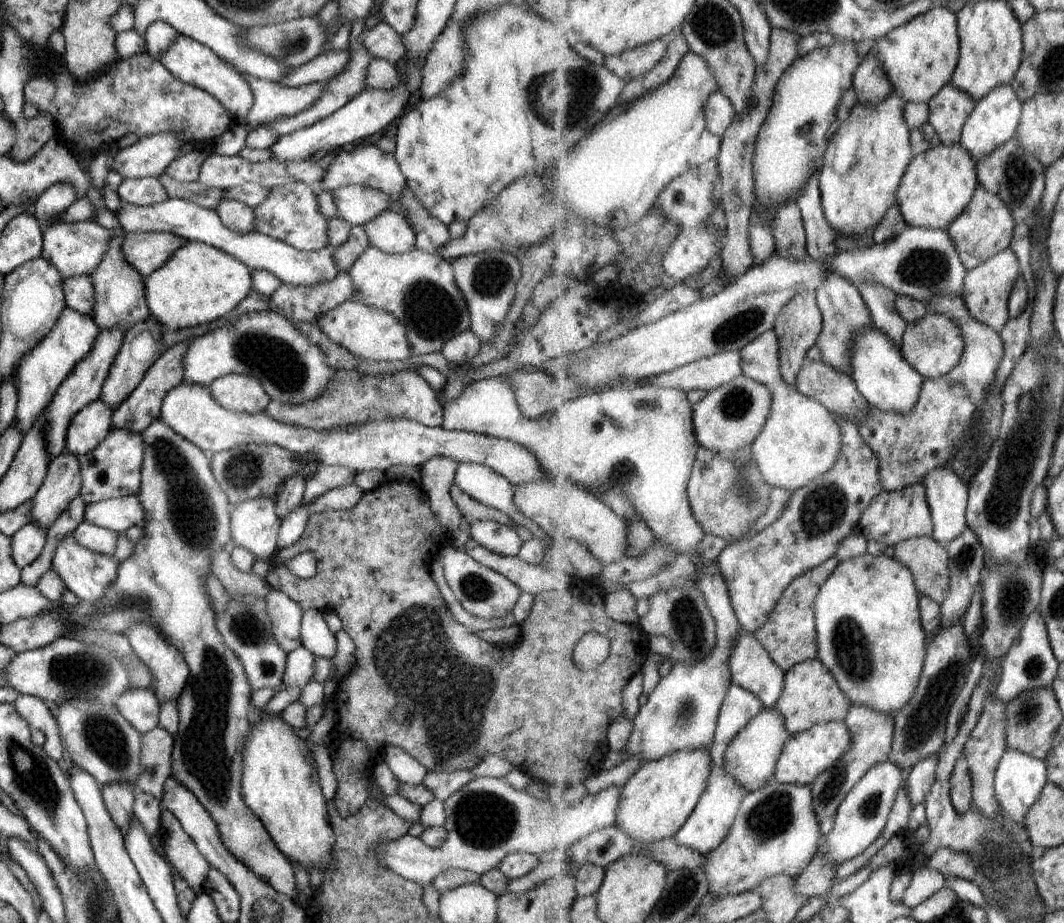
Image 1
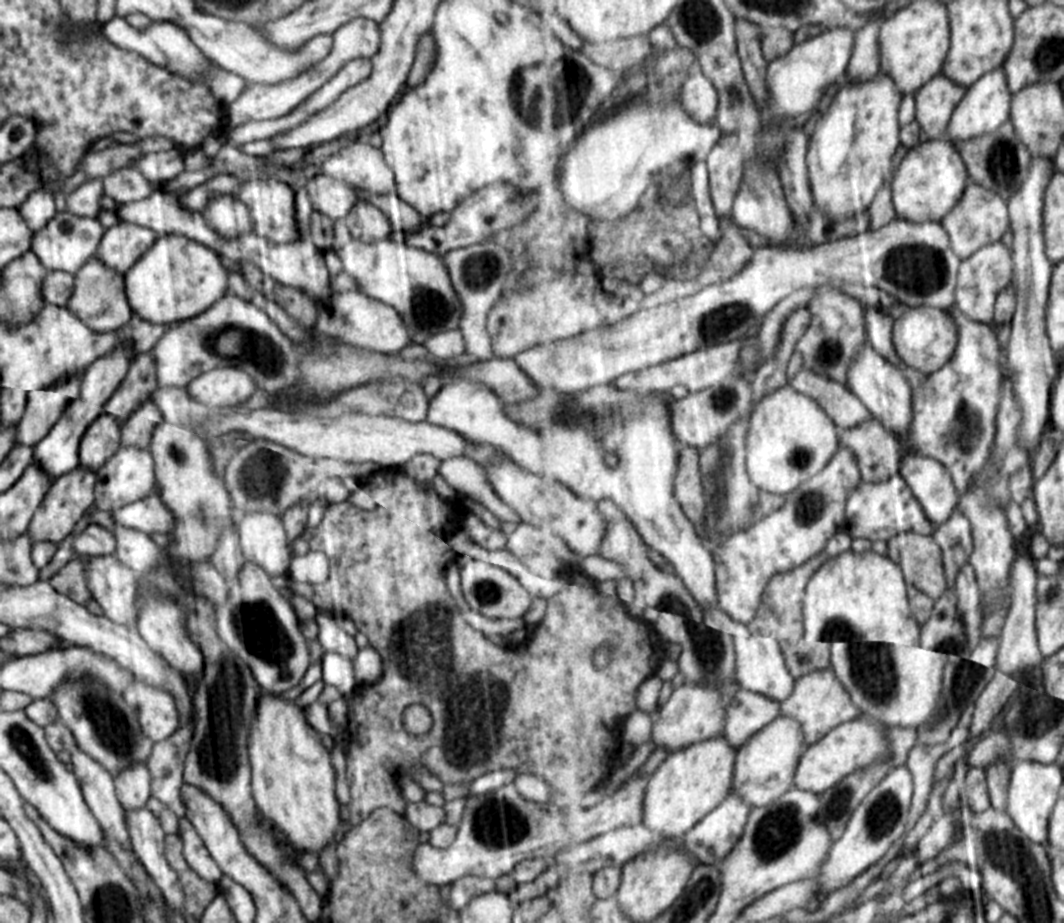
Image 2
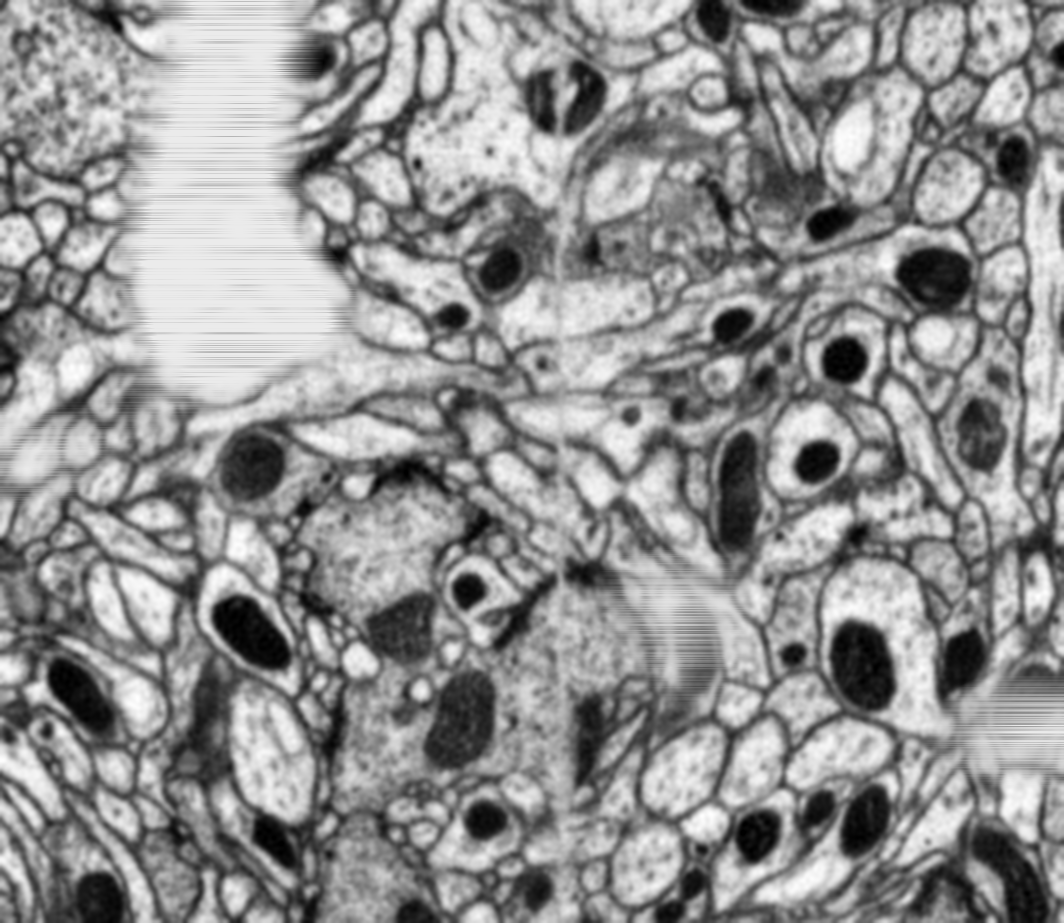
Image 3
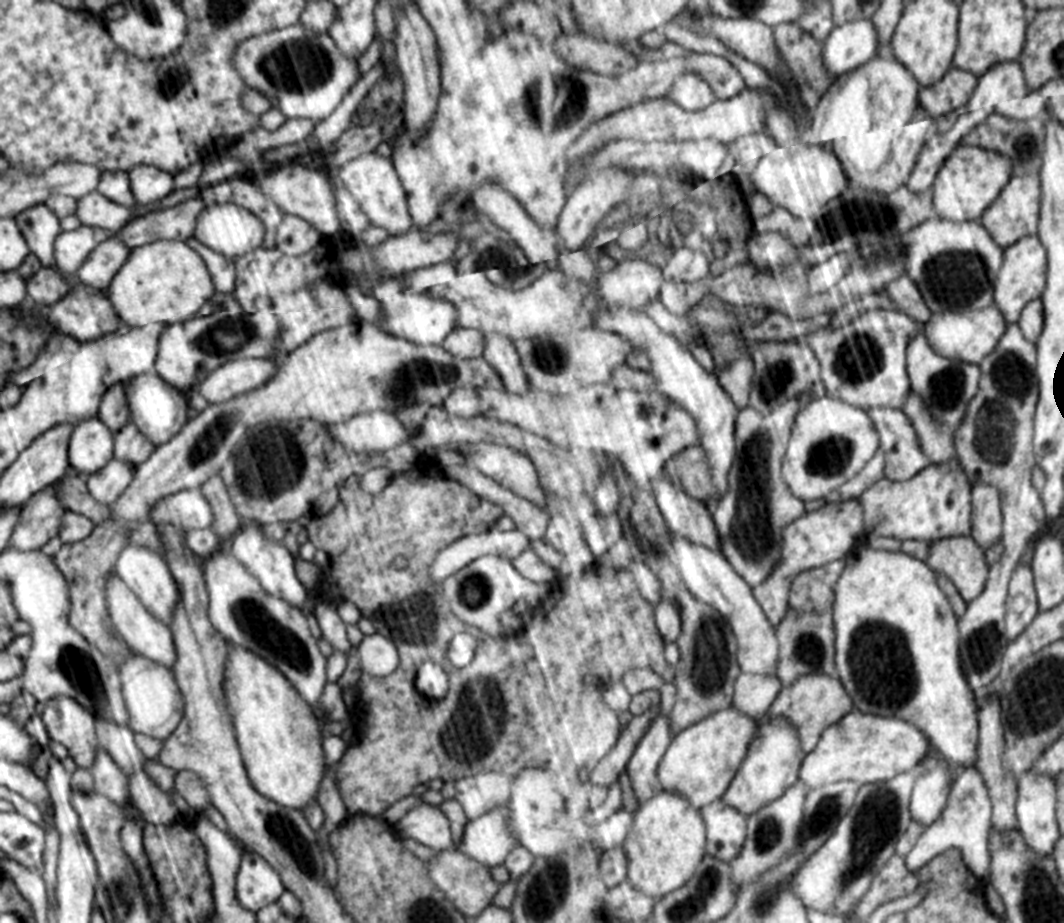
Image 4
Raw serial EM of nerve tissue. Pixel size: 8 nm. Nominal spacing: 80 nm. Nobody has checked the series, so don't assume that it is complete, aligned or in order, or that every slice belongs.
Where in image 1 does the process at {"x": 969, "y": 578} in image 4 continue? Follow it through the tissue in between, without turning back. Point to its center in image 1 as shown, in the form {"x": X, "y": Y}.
{"x": 929, "y": 560}

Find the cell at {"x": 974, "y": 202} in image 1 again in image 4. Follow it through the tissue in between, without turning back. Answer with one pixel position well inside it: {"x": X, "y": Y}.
{"x": 1016, "y": 214}

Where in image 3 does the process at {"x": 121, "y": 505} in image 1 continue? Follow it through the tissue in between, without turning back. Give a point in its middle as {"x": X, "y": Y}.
{"x": 154, "y": 514}

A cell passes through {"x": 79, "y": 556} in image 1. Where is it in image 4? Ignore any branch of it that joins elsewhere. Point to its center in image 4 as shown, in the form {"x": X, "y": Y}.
{"x": 150, "y": 638}

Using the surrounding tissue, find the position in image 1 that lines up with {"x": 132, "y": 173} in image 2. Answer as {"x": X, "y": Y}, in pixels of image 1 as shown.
{"x": 146, "y": 177}

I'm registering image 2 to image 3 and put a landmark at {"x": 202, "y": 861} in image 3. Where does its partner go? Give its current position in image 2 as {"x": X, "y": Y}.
{"x": 216, "y": 865}

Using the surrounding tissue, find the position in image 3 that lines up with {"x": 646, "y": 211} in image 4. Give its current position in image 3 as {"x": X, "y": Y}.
{"x": 659, "y": 207}

